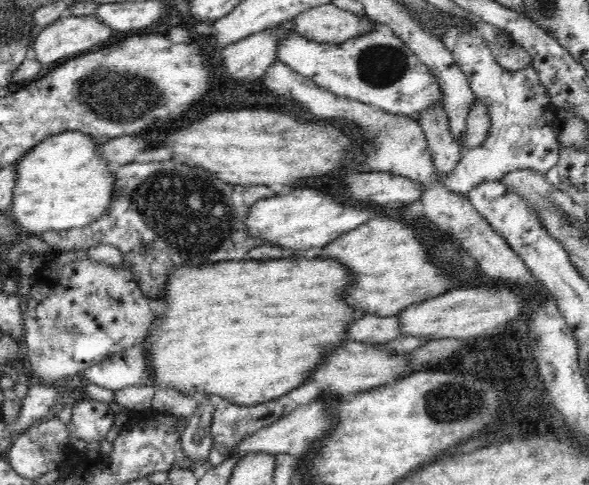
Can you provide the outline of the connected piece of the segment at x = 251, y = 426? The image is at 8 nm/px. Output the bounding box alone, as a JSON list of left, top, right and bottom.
[208,399,283,466]

